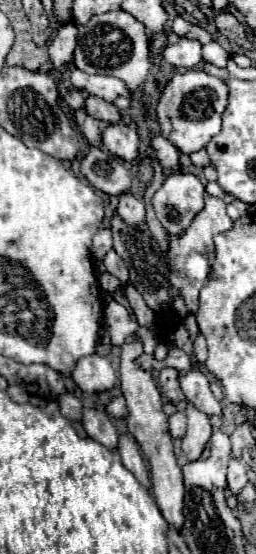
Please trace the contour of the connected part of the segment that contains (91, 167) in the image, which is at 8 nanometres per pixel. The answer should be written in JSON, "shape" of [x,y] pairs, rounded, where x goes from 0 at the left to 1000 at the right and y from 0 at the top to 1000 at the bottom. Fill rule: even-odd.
{"shape":[[[352,267],[313,296],[313,310],[367,339],[430,354],[469,354],[508,339],[508,310],[469,296],[469,285],[391,267]]]}

